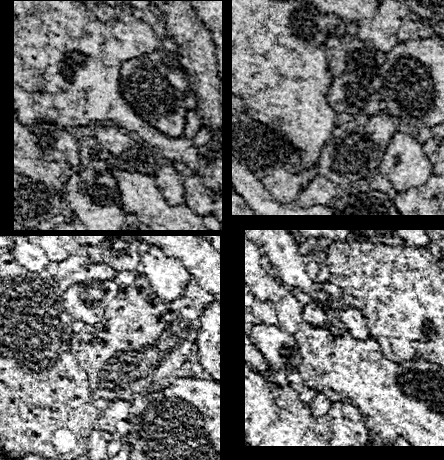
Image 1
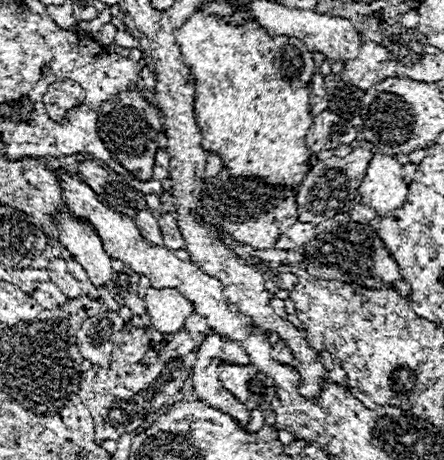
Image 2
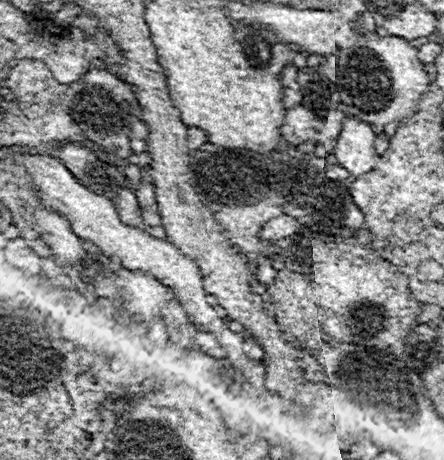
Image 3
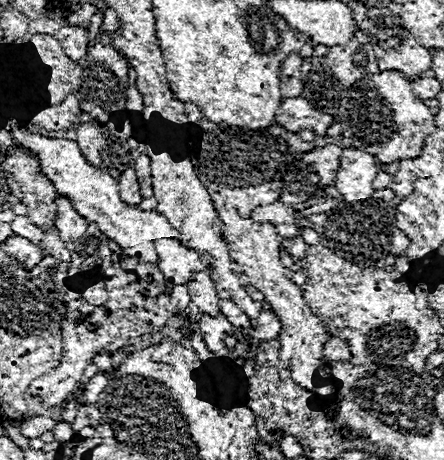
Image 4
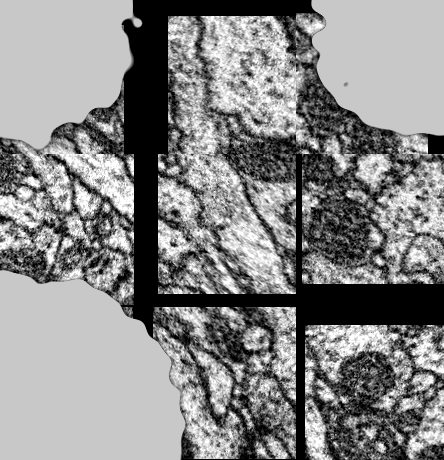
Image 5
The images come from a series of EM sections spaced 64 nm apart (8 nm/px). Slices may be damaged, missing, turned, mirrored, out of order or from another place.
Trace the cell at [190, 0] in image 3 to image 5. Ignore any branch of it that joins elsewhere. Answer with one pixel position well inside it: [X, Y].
[266, 48]

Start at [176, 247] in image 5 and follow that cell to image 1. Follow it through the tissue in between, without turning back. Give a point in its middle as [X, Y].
[168, 278]

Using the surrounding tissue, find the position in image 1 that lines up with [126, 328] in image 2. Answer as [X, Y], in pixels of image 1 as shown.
[123, 294]

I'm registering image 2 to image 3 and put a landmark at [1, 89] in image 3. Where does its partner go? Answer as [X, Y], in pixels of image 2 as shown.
[36, 104]

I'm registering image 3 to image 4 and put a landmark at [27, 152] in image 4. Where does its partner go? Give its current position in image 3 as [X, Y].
[8, 169]

